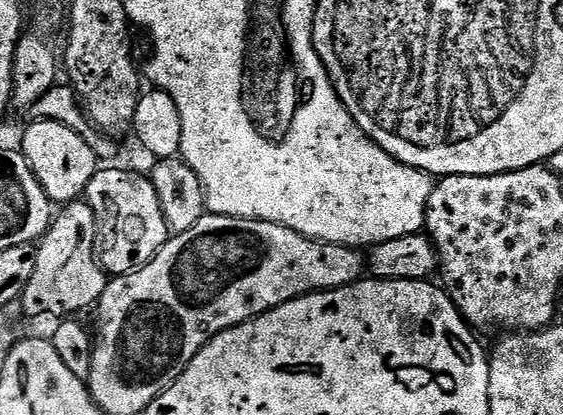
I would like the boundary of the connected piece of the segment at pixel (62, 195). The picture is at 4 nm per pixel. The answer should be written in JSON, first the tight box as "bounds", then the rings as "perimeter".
{"bounds":[22,120,97,204],"perimeter":[[[32,120],[29,123],[24,130],[22,153],[38,184],[42,184],[46,196],[53,204],[77,201],[87,191],[90,180],[97,172],[96,153],[78,132],[74,132],[74,128],[66,128],[66,124],[58,124],[54,120]]]}

